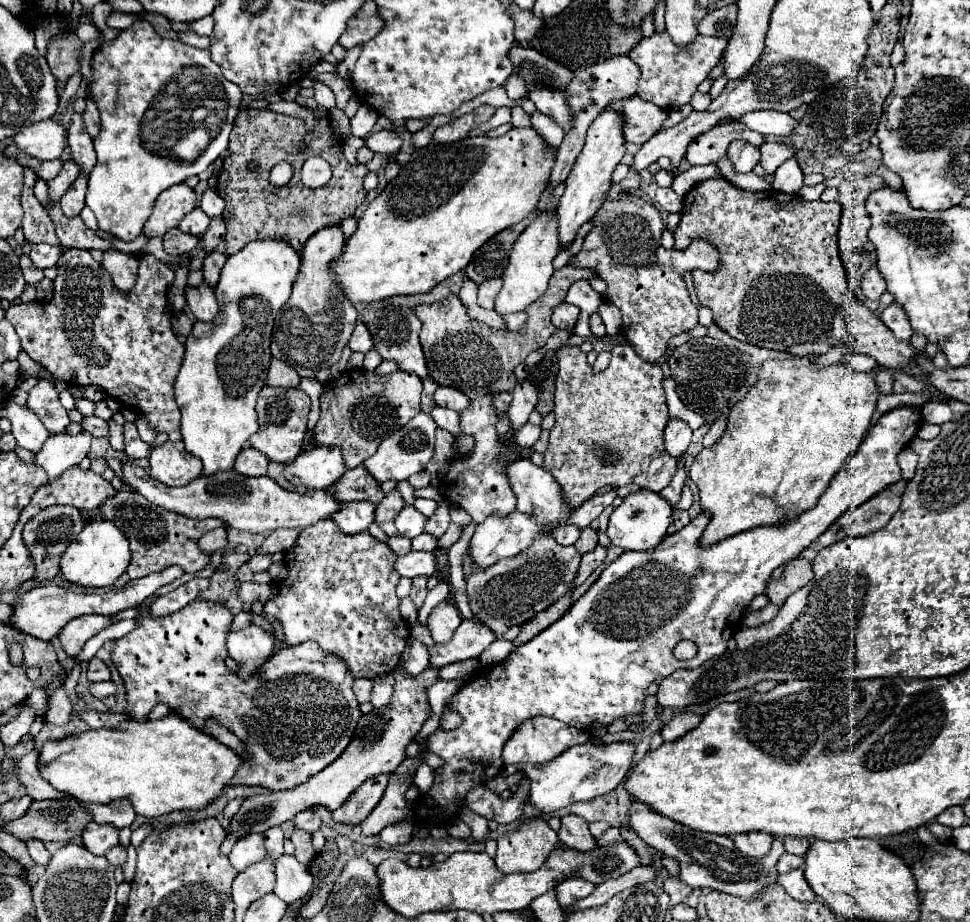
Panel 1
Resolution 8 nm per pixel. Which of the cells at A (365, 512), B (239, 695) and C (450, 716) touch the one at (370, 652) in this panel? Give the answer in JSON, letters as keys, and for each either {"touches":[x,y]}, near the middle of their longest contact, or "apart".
{"A":{"touches":[344,531]},"B":{"touches":[326,654]},"C":"apart"}

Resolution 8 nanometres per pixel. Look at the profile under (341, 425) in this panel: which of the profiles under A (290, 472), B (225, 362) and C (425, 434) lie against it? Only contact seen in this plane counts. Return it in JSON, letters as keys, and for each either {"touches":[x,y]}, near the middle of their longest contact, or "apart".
{"A":{"touches":[341,452]},"B":"apart","C":{"touches":[390,435]}}

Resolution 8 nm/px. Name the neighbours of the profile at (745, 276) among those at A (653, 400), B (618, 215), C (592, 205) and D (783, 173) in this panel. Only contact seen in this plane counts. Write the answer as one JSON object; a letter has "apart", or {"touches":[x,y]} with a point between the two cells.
{"A":"apart","B":{"touches":[715,247]},"C":"apart","D":{"touches":[783,191]}}

